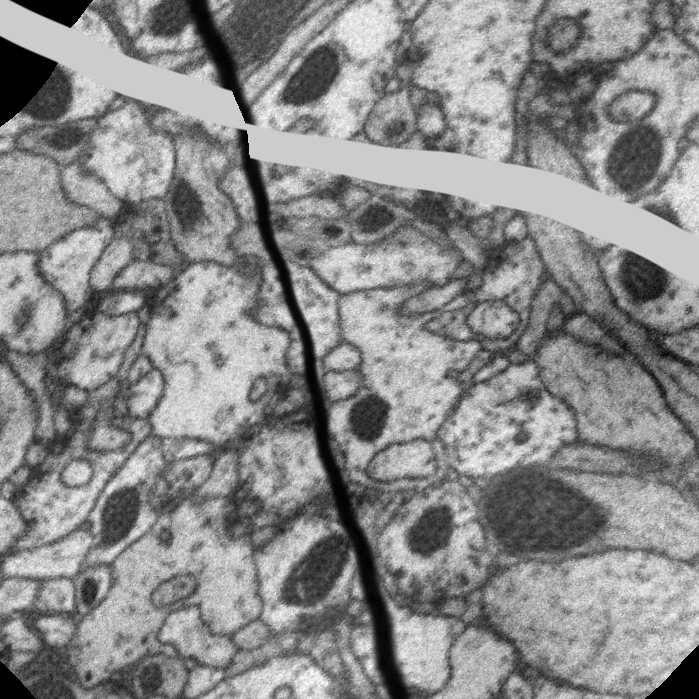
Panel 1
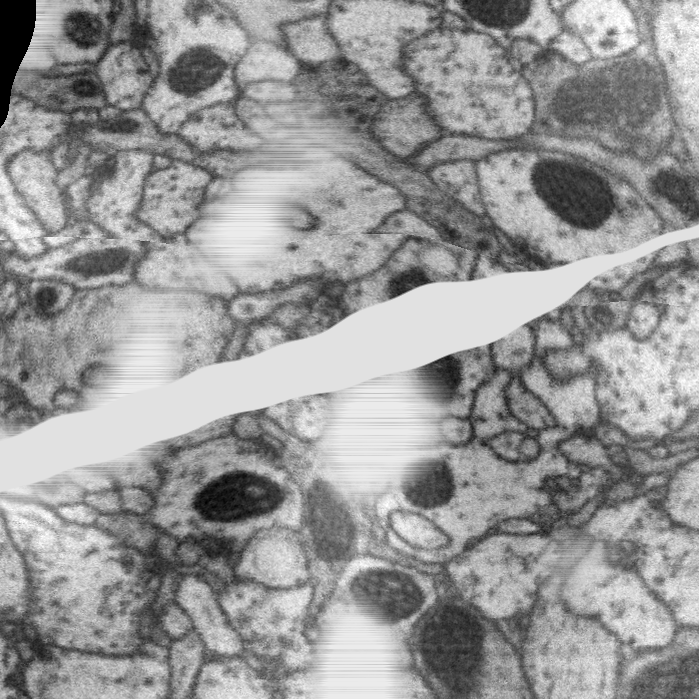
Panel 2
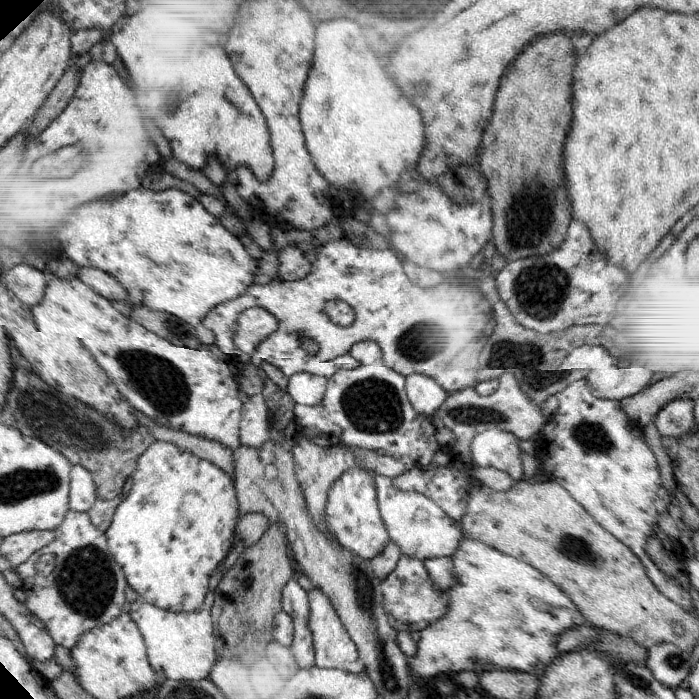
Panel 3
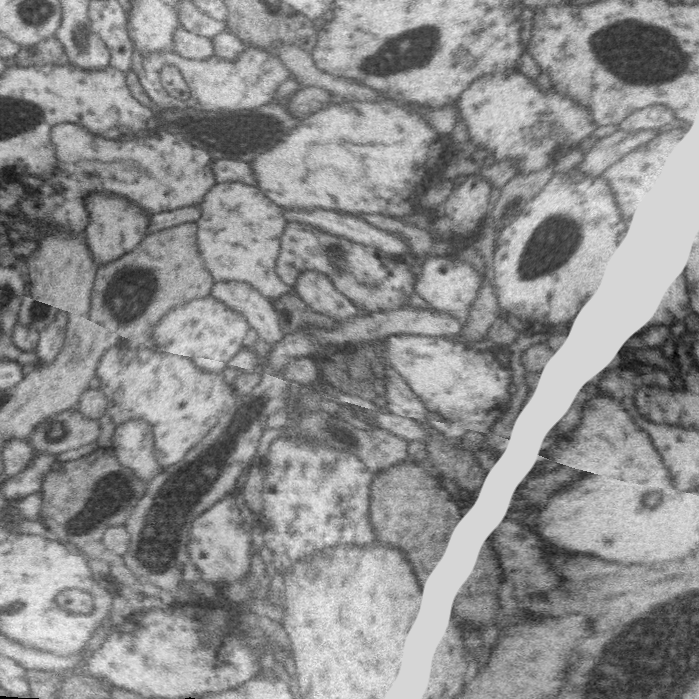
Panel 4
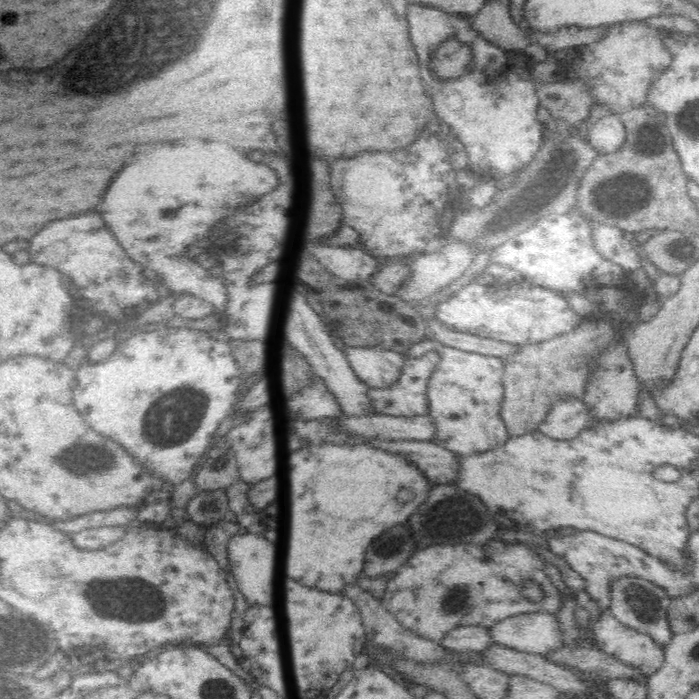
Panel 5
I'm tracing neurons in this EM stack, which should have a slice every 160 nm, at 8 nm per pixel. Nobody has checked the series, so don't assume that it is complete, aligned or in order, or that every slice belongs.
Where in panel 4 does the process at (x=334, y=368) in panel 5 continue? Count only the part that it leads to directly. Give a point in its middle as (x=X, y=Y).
(x=404, y=404)

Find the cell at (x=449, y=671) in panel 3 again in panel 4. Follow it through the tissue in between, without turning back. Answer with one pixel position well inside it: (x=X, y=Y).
(x=115, y=227)

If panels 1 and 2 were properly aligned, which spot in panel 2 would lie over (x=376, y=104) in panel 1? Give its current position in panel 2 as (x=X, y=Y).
(x=591, y=288)

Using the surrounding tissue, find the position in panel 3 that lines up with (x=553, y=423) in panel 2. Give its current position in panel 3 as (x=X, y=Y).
(x=294, y=306)

